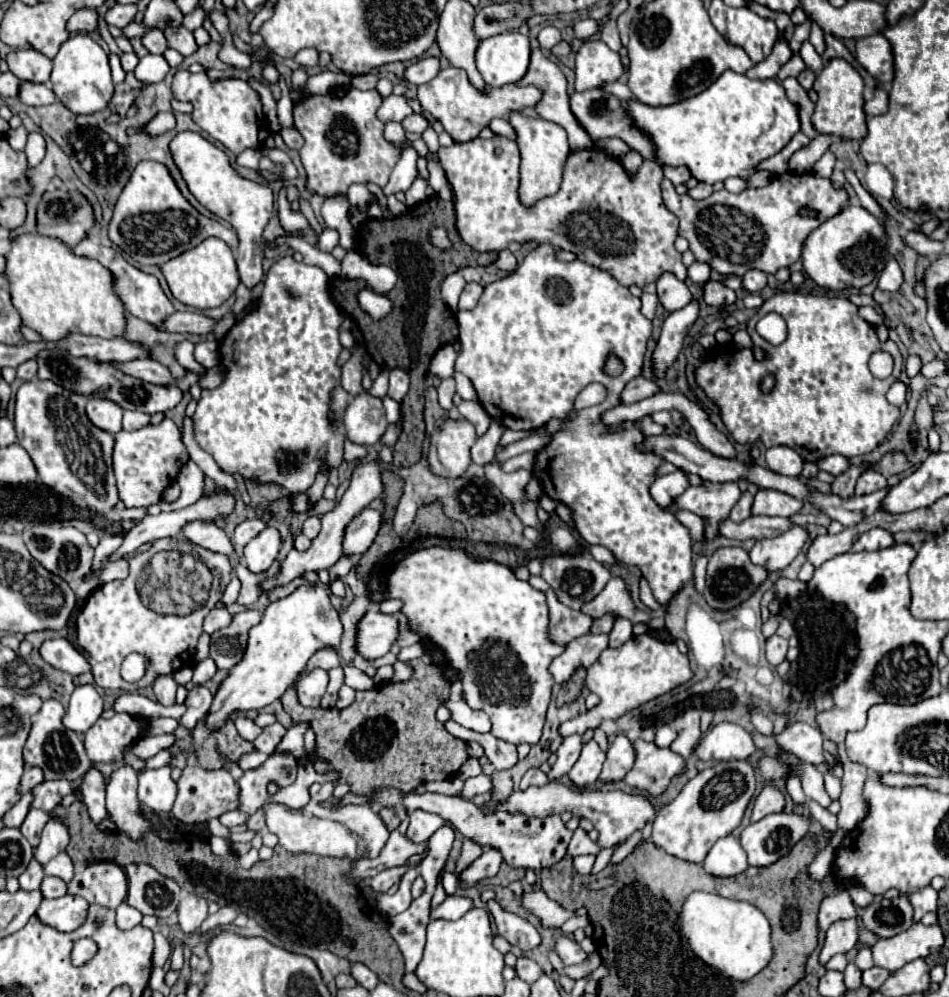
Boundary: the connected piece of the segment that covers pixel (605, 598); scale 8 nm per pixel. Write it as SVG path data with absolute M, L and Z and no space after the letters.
M612 577L606 583L606 587L592 601L588 601L580 611L594 619L610 613L614 617L628 619L632 625L646 623L650 619L650 613L646 609L636 607L636 603L632 601L630 589L622 577Z

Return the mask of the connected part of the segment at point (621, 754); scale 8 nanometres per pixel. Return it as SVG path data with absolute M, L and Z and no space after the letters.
M618 735L606 753L606 761L600 773L602 781L620 781L634 765L634 747L626 735Z

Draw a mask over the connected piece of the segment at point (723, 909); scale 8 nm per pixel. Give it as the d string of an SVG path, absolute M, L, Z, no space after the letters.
M696 891L686 899L680 913L680 923L688 947L704 963L718 969L726 977L746 981L760 973L772 957L770 923L766 915L750 903L740 903L714 893Z

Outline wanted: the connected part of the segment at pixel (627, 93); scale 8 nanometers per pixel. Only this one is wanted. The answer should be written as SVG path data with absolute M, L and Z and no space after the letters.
M620 81L608 83L608 85L604 85L602 89L608 91L608 93L616 93L622 101L634 101L634 95L632 95L632 91L628 89L628 85L624 85L624 83L620 83Z

